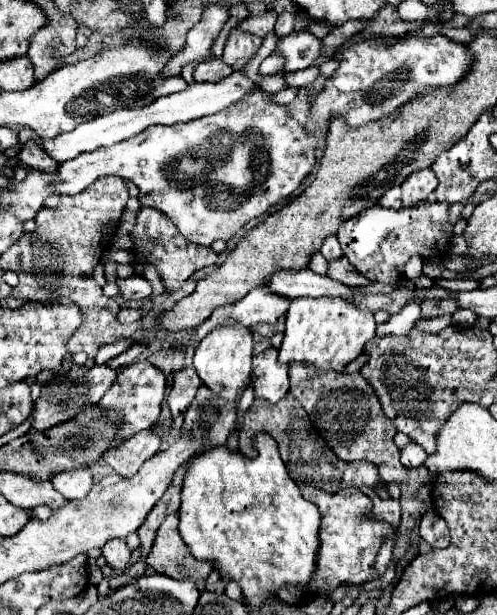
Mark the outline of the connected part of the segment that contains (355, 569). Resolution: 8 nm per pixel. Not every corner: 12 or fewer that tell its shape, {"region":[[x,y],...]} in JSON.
{"region":[[299,484],[321,510],[317,572],[307,590],[329,594],[373,578],[391,536],[359,488],[327,494]]}

